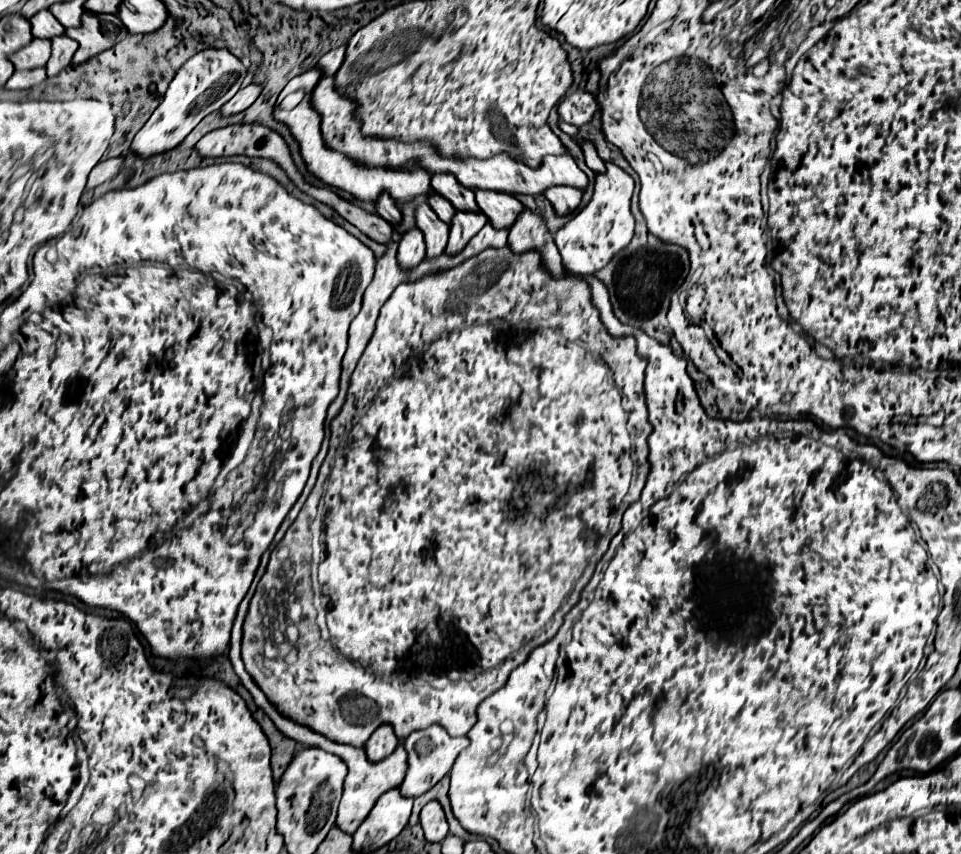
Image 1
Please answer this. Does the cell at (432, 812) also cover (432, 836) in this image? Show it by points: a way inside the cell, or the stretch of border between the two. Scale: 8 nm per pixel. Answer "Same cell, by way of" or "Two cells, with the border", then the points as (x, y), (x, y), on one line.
Same cell, by way of (434, 824)

